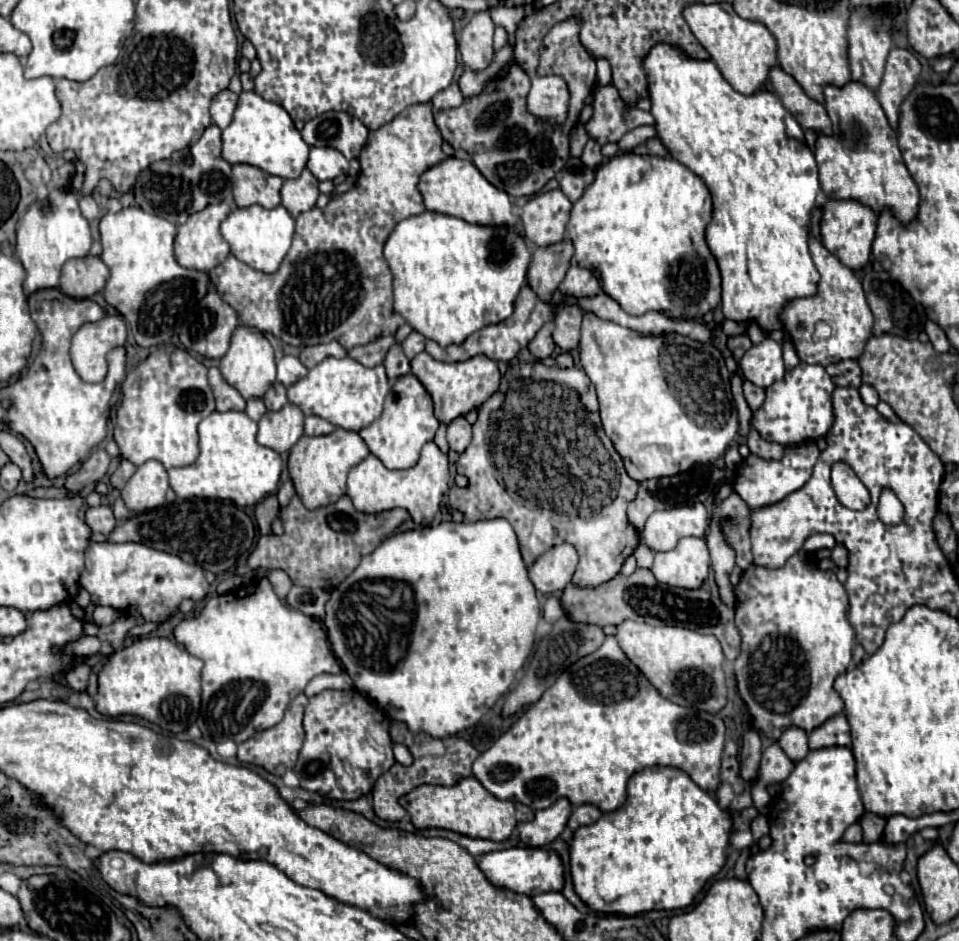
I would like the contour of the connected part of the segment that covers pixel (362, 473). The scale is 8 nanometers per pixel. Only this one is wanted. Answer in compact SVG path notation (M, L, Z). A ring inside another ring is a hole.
M434 442L424 444L418 464L408 470L388 470L376 456L370 454L366 460L362 460L350 470L346 484L346 494L350 494L350 500L354 502L356 510L376 514L392 508L404 508L418 526L428 526L434 520L446 490L448 490L448 456L444 456Z

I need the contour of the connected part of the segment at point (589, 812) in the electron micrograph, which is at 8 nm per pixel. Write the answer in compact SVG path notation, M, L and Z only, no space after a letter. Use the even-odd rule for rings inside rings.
M582 804L582 806L576 806L572 816L570 816L570 822L568 822L568 828L570 830L576 830L578 826L584 826L584 824L592 824L596 822L598 818L602 816L602 812L592 806L592 804Z

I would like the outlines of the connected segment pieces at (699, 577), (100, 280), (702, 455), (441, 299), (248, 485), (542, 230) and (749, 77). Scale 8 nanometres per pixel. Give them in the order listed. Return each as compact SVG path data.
M682 538L670 552L654 556L652 574L658 582L678 588L700 588L710 572L710 554L702 538Z
M84 256L62 266L60 290L70 298L90 298L106 286L110 272L100 258Z
M586 312L582 320L580 362L596 386L604 432L614 442L618 454L622 454L626 472L636 482L682 474L682 470L690 470L694 464L714 462L718 456L724 456L738 434L740 426L730 392L730 372L712 344L702 344L680 334L638 336L630 328Z
M424 212L424 214L418 214L418 216L410 216L402 222L396 224L396 228L392 230L390 238L386 240L384 244L384 258L394 274L394 310L398 314L404 316L404 320L416 330L420 332L422 336L426 338L432 338L436 340L440 346L450 346L450 344L462 344L470 334L486 328L486 326L494 326L498 322L504 322L512 312L514 312L514 302L516 302L516 296L518 296L518 290L524 286L524 280L526 280L526 270L528 270L528 262L530 262L530 252L528 252L528 246L526 246L526 240L512 228L506 228L506 226L500 226L500 228L488 228L488 226L474 226L474 224L468 224L460 218L454 218L454 216L446 216L446 214L436 214L436 212Z
M212 412L198 426L200 456L184 468L170 468L170 488L178 498L218 498L232 500L236 506L256 506L262 498L276 492L282 460L270 448L256 442L258 424L246 412Z
M552 190L530 198L520 216L524 238L536 246L562 242L570 208L572 202L562 194L562 190Z
M728 2L692 4L684 10L684 18L692 34L706 48L712 62L718 66L718 70L734 90L738 90L740 94L756 94L766 86L770 70L778 66L778 46L776 38L764 24L740 18Z

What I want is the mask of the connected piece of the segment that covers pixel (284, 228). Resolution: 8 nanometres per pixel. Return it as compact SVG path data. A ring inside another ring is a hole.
M258 204L250 208L238 208L234 210L220 226L220 232L224 240L230 244L232 254L240 260L246 262L250 268L264 272L264 274L274 274L284 260L284 256L290 250L292 234L294 234L294 220L286 212L284 206L276 206L272 210L262 208Z

